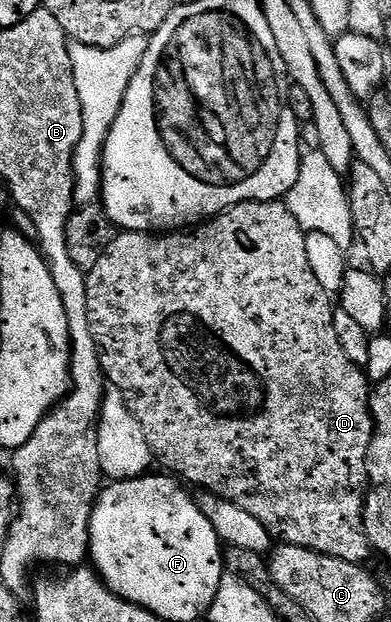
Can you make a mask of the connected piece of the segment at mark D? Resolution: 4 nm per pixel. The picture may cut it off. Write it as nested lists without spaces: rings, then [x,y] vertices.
[[[281,200],[276,202],[240,202],[239,205],[232,206],[230,210],[226,210],[224,214],[219,214],[215,218],[206,220],[188,232],[118,233],[114,237],[113,243],[107,248],[107,252],[103,252],[103,256],[99,256],[99,264],[95,264],[95,268],[91,268],[86,273],[87,324],[91,324],[91,337],[95,340],[95,348],[99,352],[99,364],[106,376],[108,385],[112,389],[118,390],[125,397],[129,411],[133,413],[135,420],[139,420],[139,424],[143,428],[143,436],[149,445],[150,455],[155,459],[156,465],[157,462],[161,465],[158,467],[162,471],[176,476],[182,483],[188,484],[190,487],[202,486],[200,488],[202,491],[217,494],[221,498],[231,500],[231,504],[239,504],[239,508],[251,512],[251,516],[255,516],[255,520],[259,520],[259,524],[263,524],[263,528],[267,528],[267,532],[278,543],[290,542],[296,546],[311,548],[320,554],[335,556],[339,560],[365,564],[368,563],[369,554],[371,555],[369,537],[365,534],[365,495],[369,489],[369,473],[367,472],[367,460],[365,457],[373,439],[373,413],[369,407],[371,383],[362,367],[356,366],[351,360],[347,360],[347,355],[343,352],[342,345],[339,344],[339,339],[335,334],[335,327],[332,323],[335,306],[334,303],[329,303],[332,302],[331,296],[325,291],[323,284],[319,284],[319,280],[315,280],[315,272],[311,272],[311,263],[307,260],[305,235],[306,231],[304,228],[300,226],[298,220],[289,211],[286,203]]]

